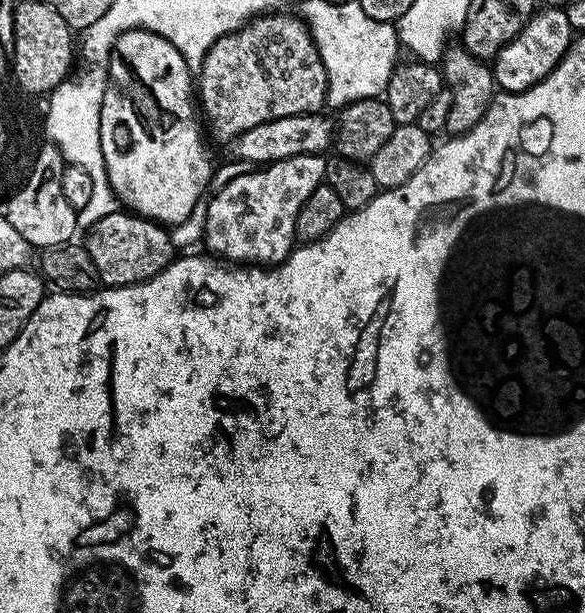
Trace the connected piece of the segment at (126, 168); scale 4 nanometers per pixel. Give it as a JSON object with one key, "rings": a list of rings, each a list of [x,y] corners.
{"rings":[[[149,30],[122,32],[112,45],[112,55],[108,61],[108,84],[104,87],[100,113],[100,139],[103,177],[108,177],[113,192],[128,205],[125,207],[129,211],[139,214],[141,218],[150,218],[172,227],[186,221],[195,212],[200,197],[202,202],[209,193],[212,162],[208,159],[208,150],[200,135],[196,110],[198,114],[198,106],[194,101],[194,74],[189,70],[186,60],[182,60],[182,52],[178,52],[170,40]]]}

